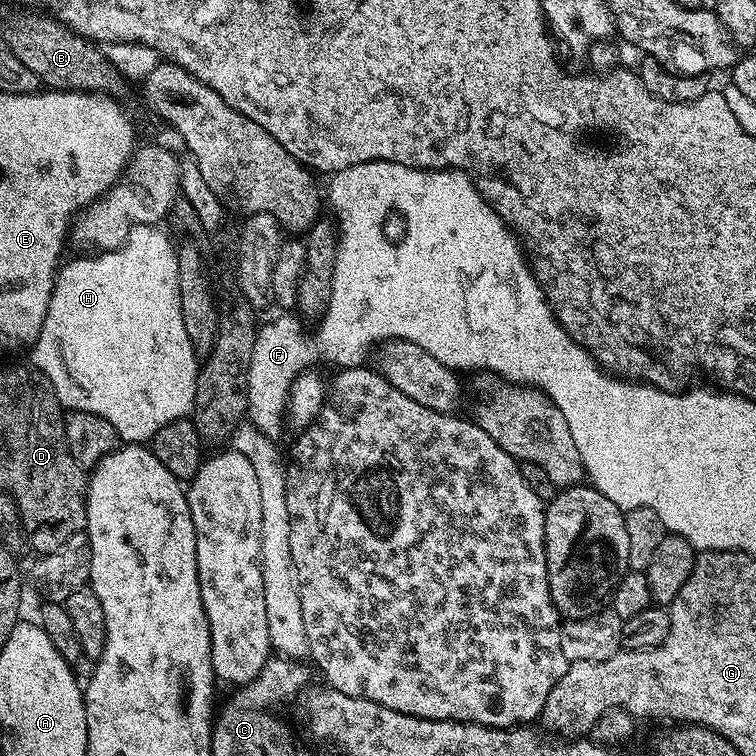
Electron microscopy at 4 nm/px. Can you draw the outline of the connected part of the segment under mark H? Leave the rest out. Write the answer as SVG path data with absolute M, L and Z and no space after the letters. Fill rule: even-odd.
M135 224L130 230L128 241L121 248L112 252L84 254L81 260L72 260L63 265L56 273L56 285L50 298L50 306L46 318L42 322L42 334L38 334L36 345L30 350L31 363L50 382L55 384L57 393L62 394L65 409L74 412L98 414L98 418L106 418L110 426L114 426L117 437L124 442L151 441L162 426L170 426L170 422L183 420L196 407L196 383L200 373L201 361L198 359L194 346L186 334L186 326L182 323L182 302L178 302L178 258L177 245L163 232L163 227L154 224Z

